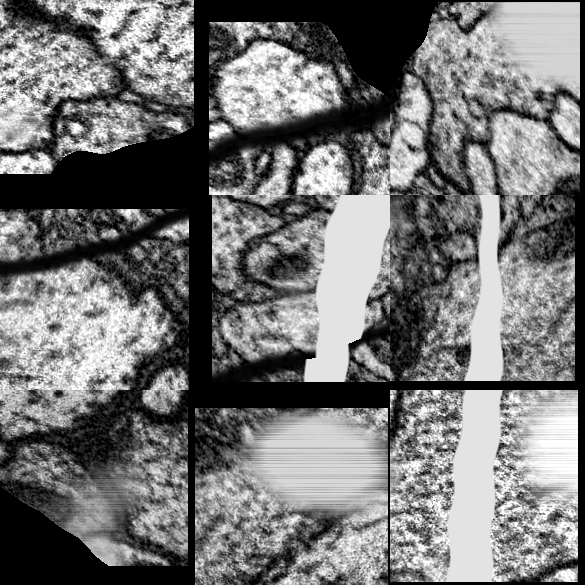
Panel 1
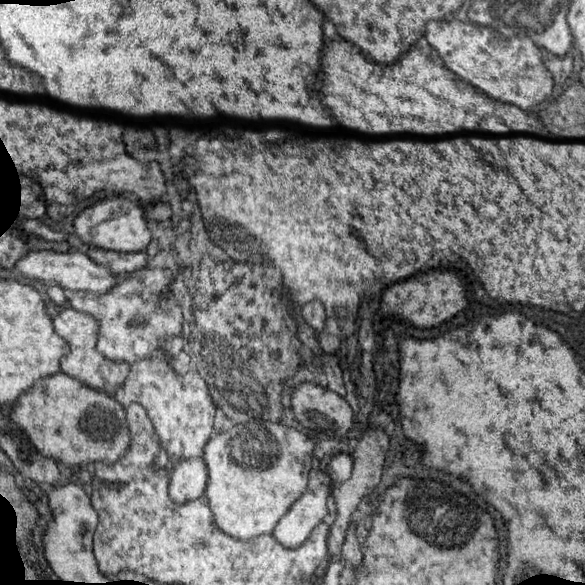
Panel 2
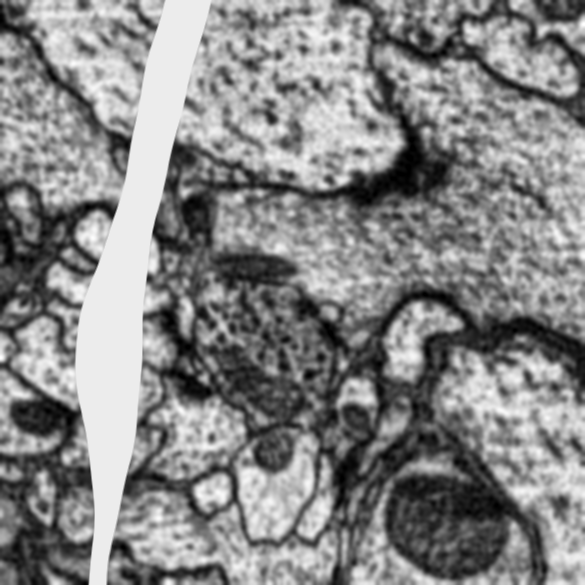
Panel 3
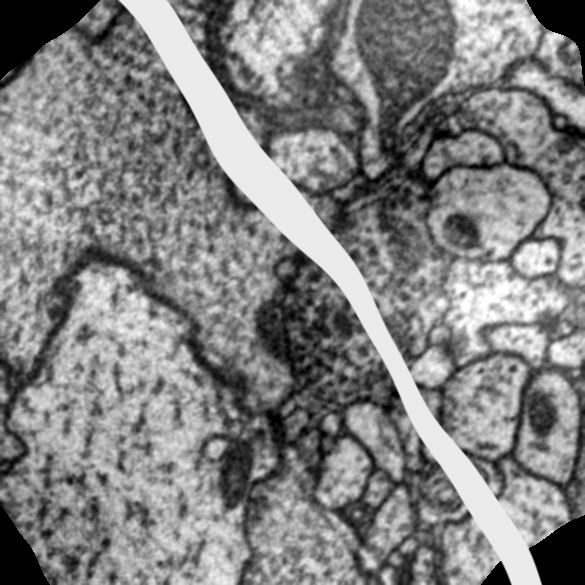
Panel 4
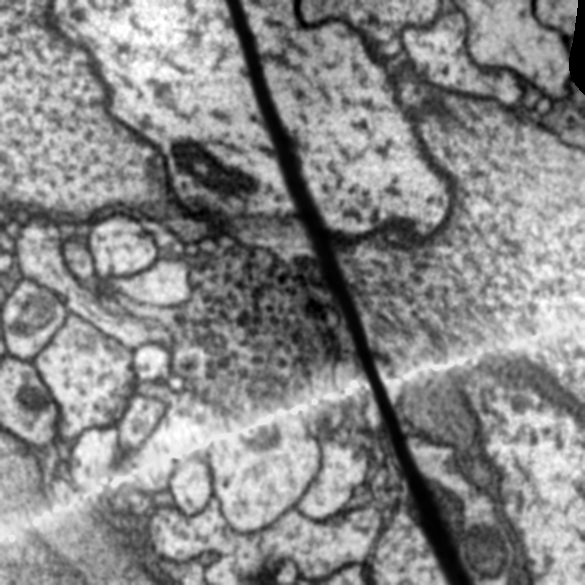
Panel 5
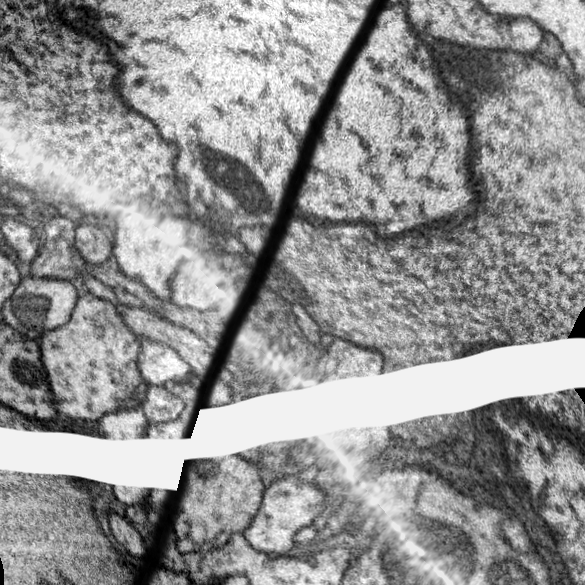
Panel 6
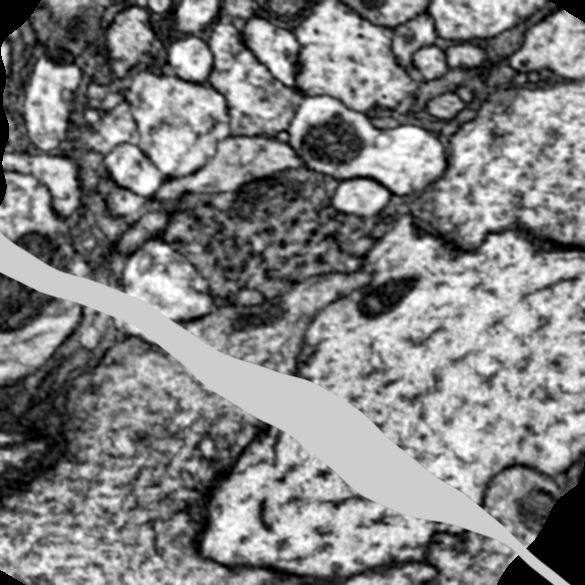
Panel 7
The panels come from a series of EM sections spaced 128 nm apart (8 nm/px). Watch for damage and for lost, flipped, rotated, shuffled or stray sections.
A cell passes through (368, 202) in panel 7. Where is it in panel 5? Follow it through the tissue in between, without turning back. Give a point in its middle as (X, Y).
(165, 283)

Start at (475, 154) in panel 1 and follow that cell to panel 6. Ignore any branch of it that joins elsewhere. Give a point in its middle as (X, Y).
(292, 504)

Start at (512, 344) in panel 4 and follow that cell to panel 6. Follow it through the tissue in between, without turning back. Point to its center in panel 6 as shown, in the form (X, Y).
(162, 406)

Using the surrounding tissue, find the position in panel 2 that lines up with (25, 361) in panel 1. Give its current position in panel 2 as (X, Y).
(494, 421)

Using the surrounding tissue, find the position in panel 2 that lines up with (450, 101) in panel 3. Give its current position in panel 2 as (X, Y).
(420, 112)

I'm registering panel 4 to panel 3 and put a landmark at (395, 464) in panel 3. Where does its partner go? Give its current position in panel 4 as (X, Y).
(392, 105)

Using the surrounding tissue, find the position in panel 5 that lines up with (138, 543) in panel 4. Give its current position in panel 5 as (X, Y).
(187, 32)

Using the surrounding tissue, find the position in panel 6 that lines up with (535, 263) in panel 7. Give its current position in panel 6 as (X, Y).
(166, 72)

